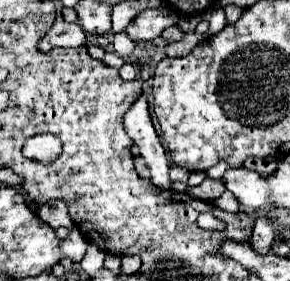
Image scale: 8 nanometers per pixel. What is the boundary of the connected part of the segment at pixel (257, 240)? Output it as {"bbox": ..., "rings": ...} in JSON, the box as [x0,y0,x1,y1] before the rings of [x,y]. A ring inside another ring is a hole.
{"bbox":[252,217,274,255],"rings":[[[258,217],[254,225],[254,235],[252,235],[252,249],[258,255],[266,255],[270,251],[270,245],[274,241],[274,225],[266,217]]]}

